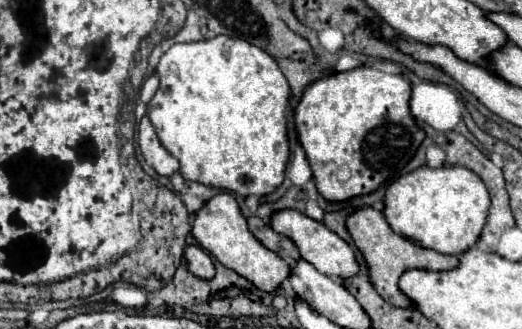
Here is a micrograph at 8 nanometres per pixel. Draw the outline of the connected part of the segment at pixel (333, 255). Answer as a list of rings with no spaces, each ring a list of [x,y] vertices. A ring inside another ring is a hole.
[[[280,210],[272,216],[272,228],[274,228],[274,232],[290,238],[298,246],[300,256],[322,274],[326,274],[330,278],[352,278],[360,272],[360,264],[356,262],[354,250],[338,234],[328,230],[324,224],[308,218],[306,214],[298,212],[298,210]]]

